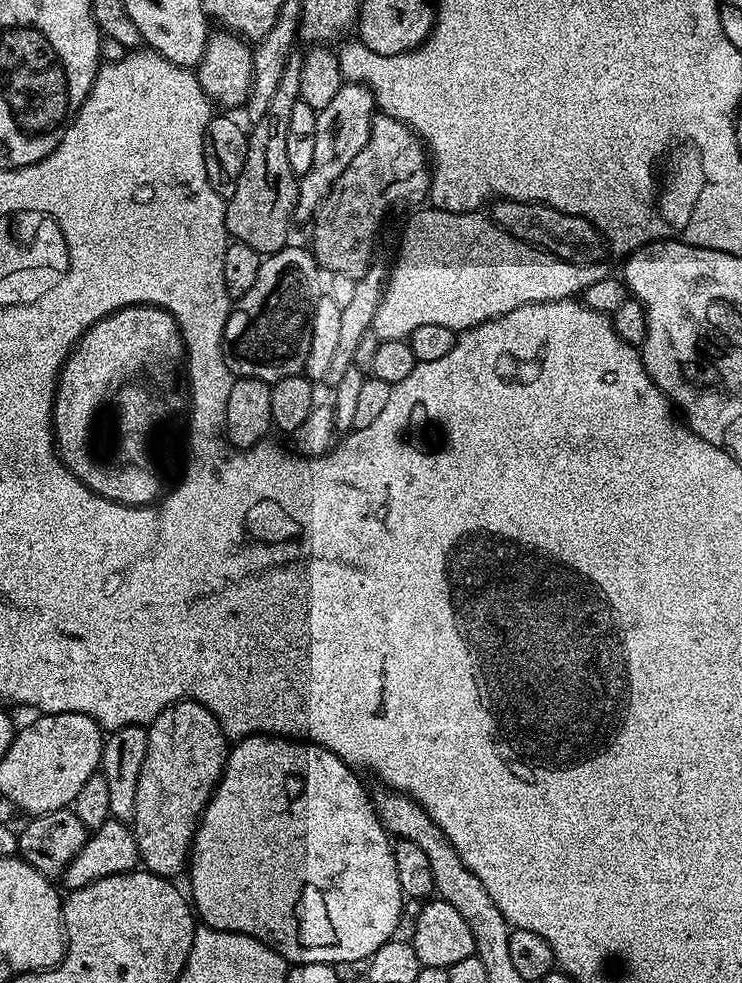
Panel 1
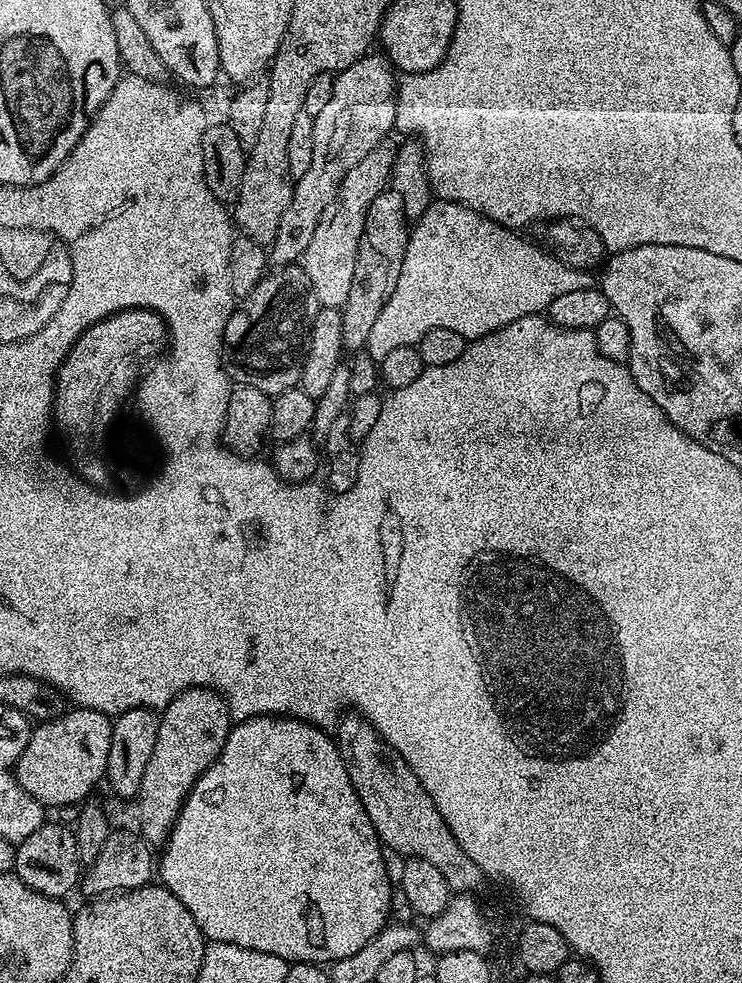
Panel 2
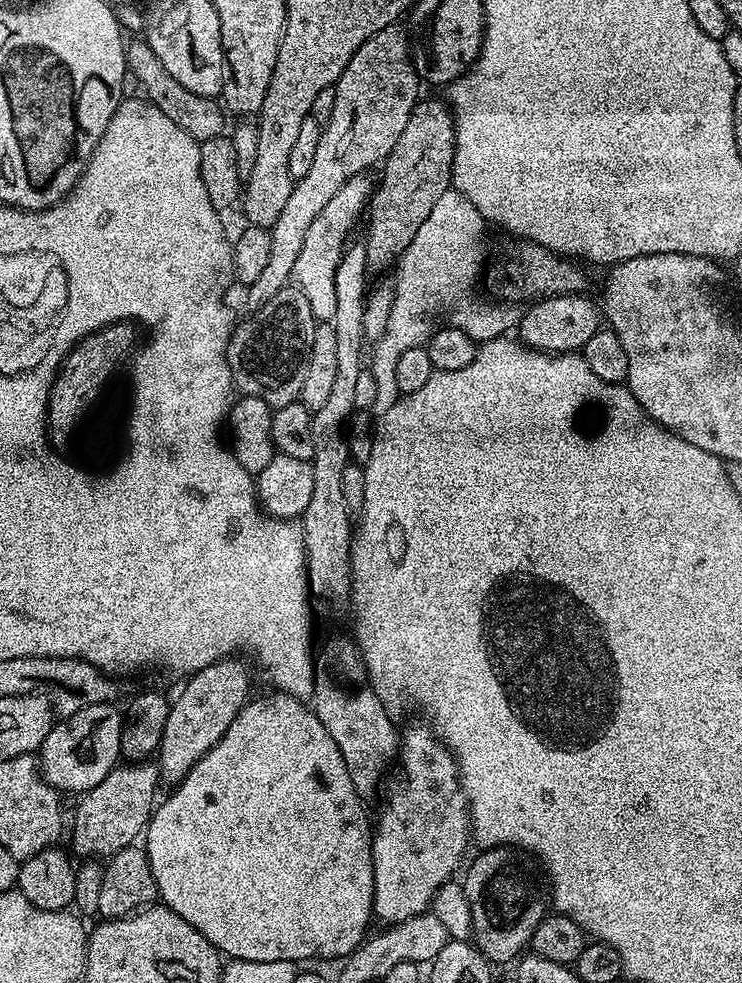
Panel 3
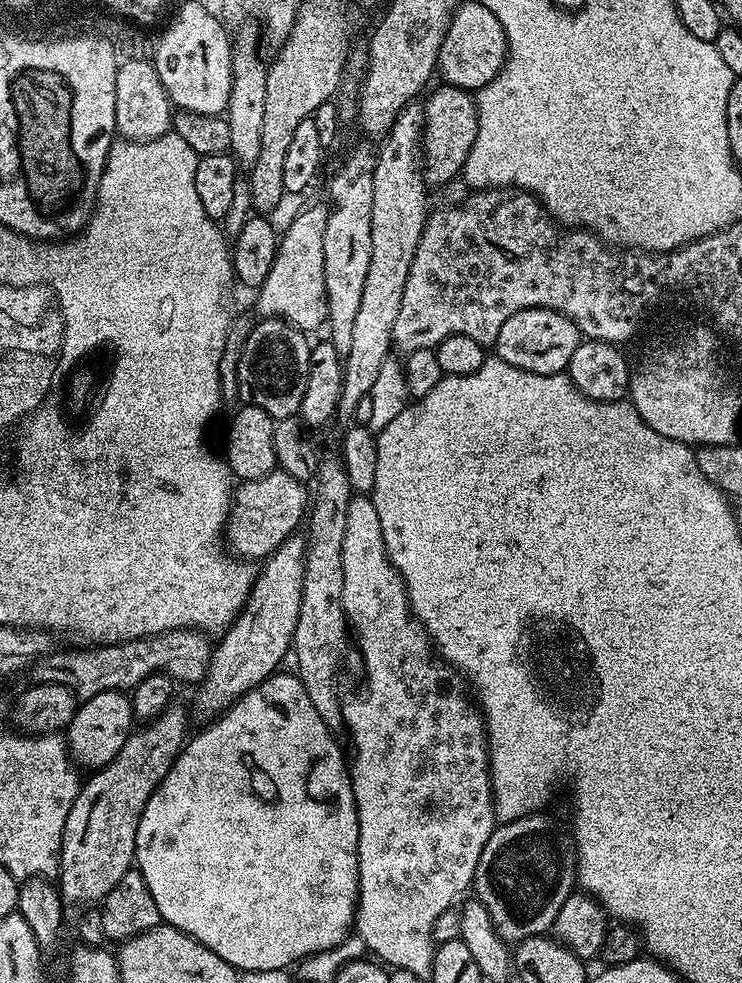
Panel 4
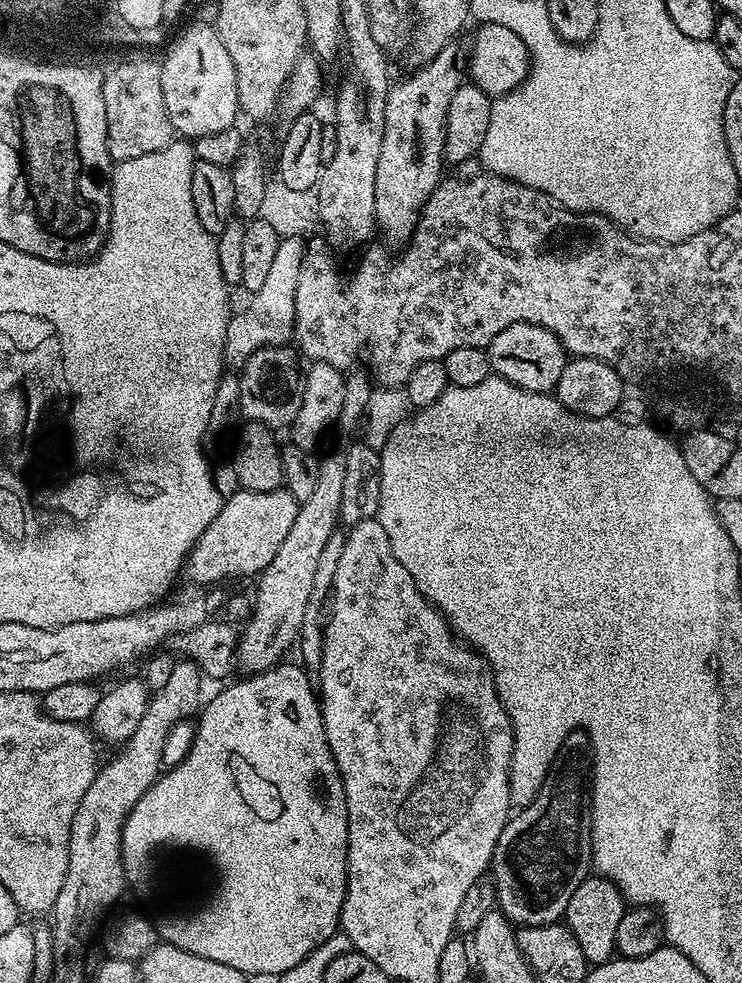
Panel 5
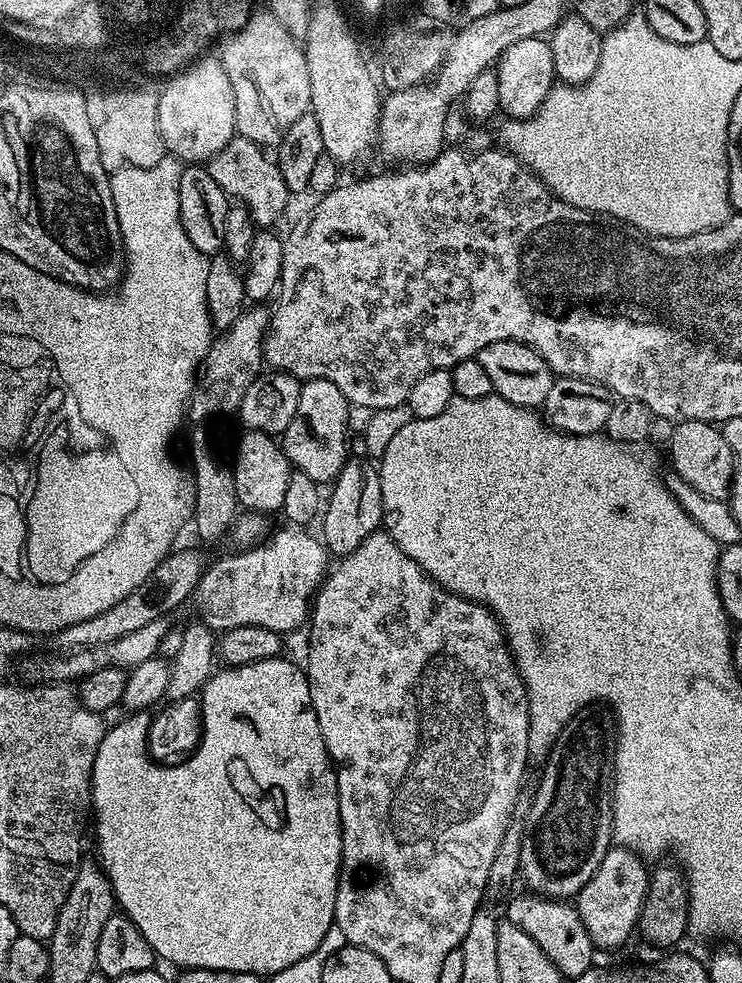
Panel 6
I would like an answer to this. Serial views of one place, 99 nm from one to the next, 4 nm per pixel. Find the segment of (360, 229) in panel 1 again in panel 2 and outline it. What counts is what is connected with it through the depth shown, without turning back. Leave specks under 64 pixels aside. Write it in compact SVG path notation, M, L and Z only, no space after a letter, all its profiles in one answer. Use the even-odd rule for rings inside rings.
M385 142L370 150L370 154L366 154L366 158L362 158L362 162L358 162L346 178L342 178L334 202L322 210L322 218L318 218L318 226L314 229L314 238L310 238L310 246L306 246L302 267L323 307L342 309L347 300L354 262L358 262L358 242L362 242L362 230L366 226L366 210L370 210L370 202L374 202L374 198L378 198L378 194L388 187L396 161L397 149L390 145Z

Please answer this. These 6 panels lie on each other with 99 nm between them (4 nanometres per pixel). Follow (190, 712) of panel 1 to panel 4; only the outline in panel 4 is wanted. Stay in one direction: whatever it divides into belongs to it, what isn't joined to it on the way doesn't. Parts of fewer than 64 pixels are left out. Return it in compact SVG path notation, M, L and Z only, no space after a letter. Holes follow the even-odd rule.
M293 534L278 546L278 550L271 557L263 561L257 571L256 580L252 583L252 590L247 604L244 605L239 616L228 625L226 631L219 637L218 643L212 651L212 660L208 664L208 671L199 685L200 693L196 696L196 708L207 718L215 718L224 709L229 708L236 700L246 695L250 689L257 688L263 680L277 671L276 668L289 655L294 630L298 626L298 616L302 610L302 596L304 594L304 554L306 540L303 535Z

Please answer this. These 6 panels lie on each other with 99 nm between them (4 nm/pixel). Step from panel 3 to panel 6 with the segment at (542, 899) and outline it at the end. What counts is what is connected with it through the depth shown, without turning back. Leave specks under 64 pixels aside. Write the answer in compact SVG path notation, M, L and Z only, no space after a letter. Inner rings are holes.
M603 707L583 708L561 730L556 744L543 761L540 785L535 785L532 809L529 811L525 834L522 835L519 879L529 884L538 896L567 901L590 882L594 870L613 847L612 838L612 765L610 745L614 740L614 720Z

